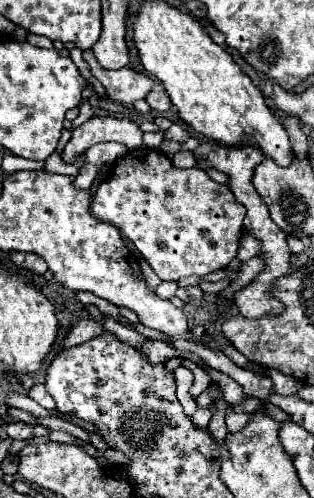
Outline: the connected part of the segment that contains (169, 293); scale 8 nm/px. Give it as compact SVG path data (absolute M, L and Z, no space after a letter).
M162 281L156 290L156 294L164 300L170 300L175 295L178 285L174 281Z

